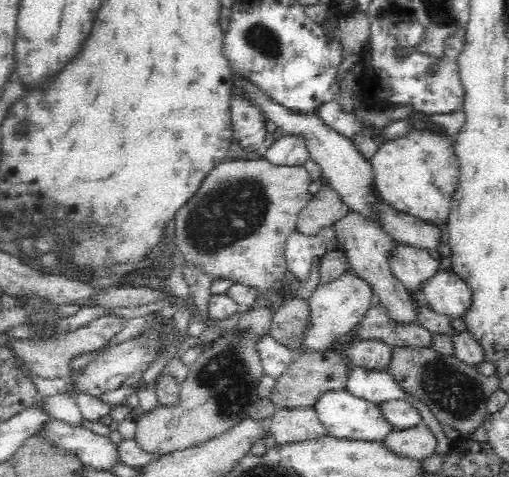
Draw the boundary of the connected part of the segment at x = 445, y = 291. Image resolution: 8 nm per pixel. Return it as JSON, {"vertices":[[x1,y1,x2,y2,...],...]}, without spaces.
{"vertices":[[440,269,421,291,426,305,438,315,464,319,472,305,474,294,470,286,450,269]]}

